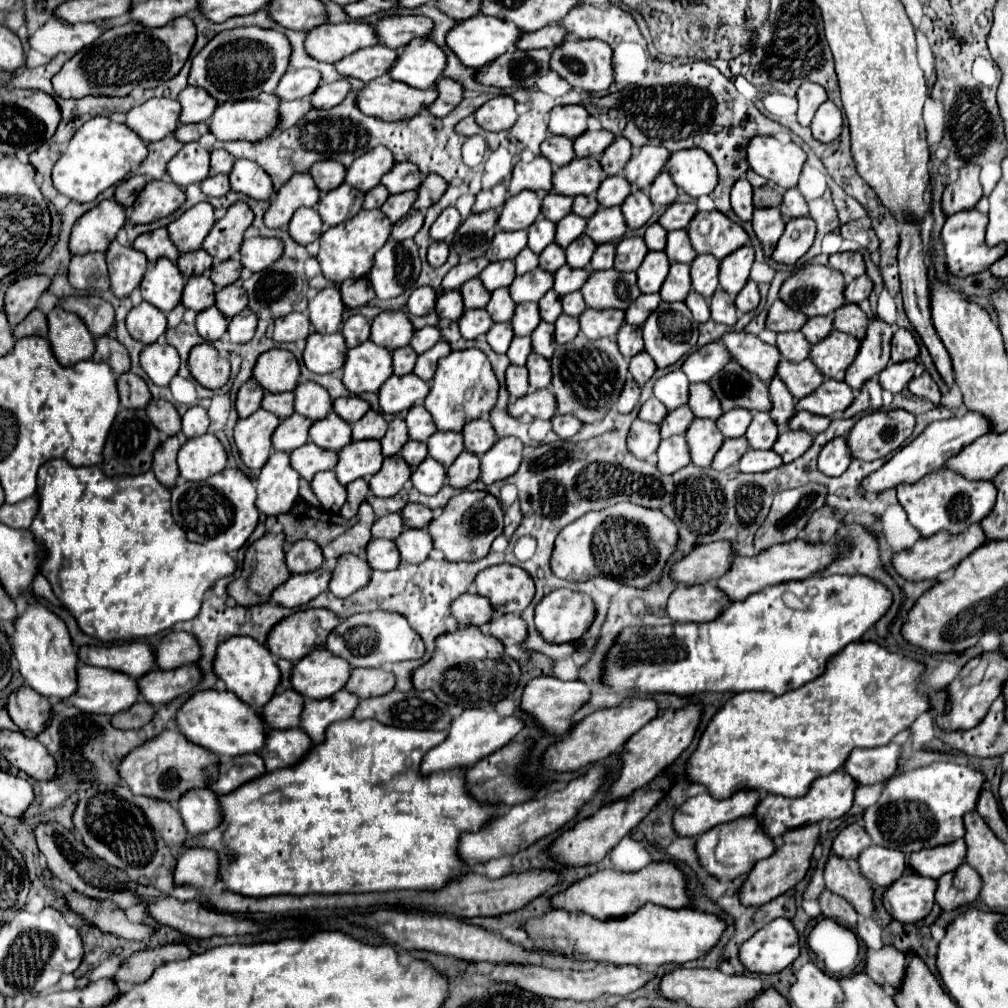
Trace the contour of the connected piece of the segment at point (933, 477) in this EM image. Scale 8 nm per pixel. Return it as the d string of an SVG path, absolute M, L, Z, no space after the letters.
M940 468L936 472L930 472L912 484L900 484L896 490L898 490L898 502L904 506L910 524L924 538L940 530L948 530L950 534L964 532L970 524L980 522L992 510L992 504L996 500L994 482L966 480L962 474L950 468Z

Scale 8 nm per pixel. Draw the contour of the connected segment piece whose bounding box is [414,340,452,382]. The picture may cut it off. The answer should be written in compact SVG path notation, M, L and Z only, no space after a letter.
M440 340L440 344L432 346L428 352L424 352L424 354L420 354L420 356L418 356L418 362L416 362L414 374L416 374L416 376L420 376L422 380L430 382L430 380L434 378L436 368L438 368L438 360L440 360L440 358L444 358L444 356L448 356L450 352L452 352L450 344L448 344L448 342L444 342L444 340Z

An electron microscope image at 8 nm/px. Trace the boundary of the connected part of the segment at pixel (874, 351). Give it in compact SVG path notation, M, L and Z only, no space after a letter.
M872 320L868 336L862 340L860 352L846 372L846 384L858 392L864 382L880 374L890 364L890 340L894 330L884 324L884 320Z

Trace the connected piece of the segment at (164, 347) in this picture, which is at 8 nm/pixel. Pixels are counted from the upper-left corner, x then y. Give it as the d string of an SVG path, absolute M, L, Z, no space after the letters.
M154 342L150 346L144 346L140 354L140 364L156 386L168 386L170 380L178 374L180 356L170 344Z

